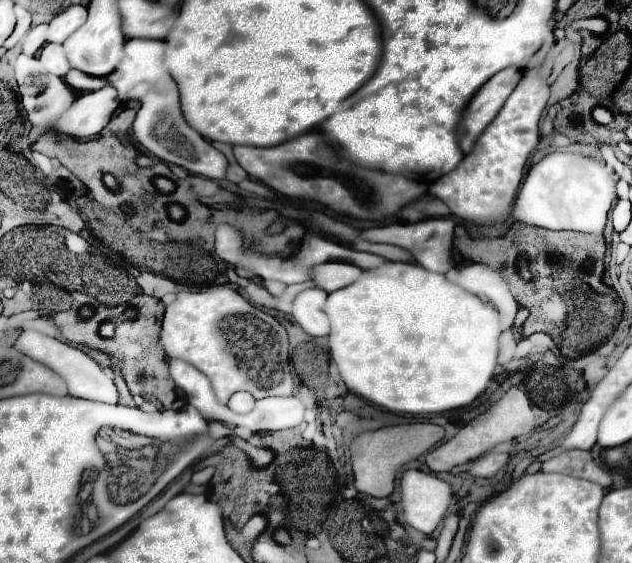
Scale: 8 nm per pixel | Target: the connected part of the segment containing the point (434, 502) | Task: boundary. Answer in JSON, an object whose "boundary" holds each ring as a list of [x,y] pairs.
{"boundary":[[[405,470],[401,476],[401,506],[405,522],[431,534],[453,504],[451,486],[433,474],[421,470]]]}

